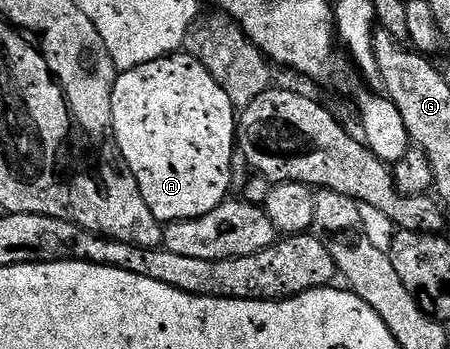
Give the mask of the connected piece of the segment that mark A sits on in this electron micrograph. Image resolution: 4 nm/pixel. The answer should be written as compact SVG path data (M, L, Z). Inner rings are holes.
M186 53L166 55L163 59L149 61L145 65L137 65L128 71L118 72L113 85L113 133L121 149L121 157L125 157L133 177L137 177L141 197L145 197L145 205L153 209L153 217L157 217L160 223L166 225L182 219L196 219L205 213L213 213L213 209L217 209L217 205L221 205L228 198L232 190L231 162L237 153L237 108L233 105L233 101L229 101L225 89L221 89L221 85L213 81L209 69L205 69L205 65L201 65L201 61L197 61L191 55Z

